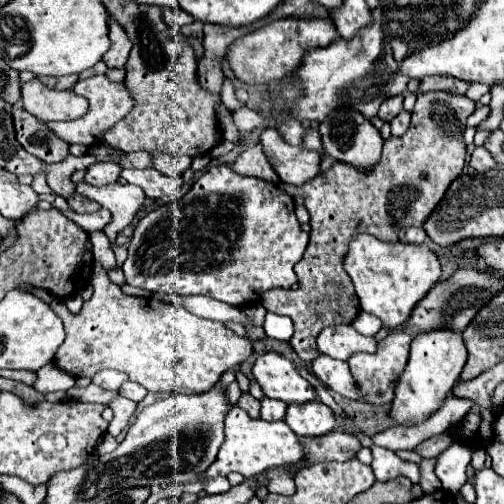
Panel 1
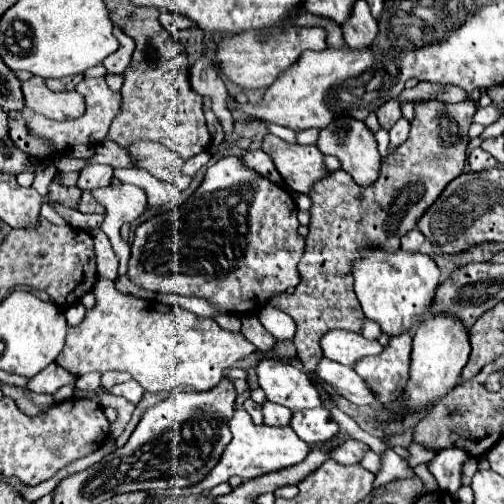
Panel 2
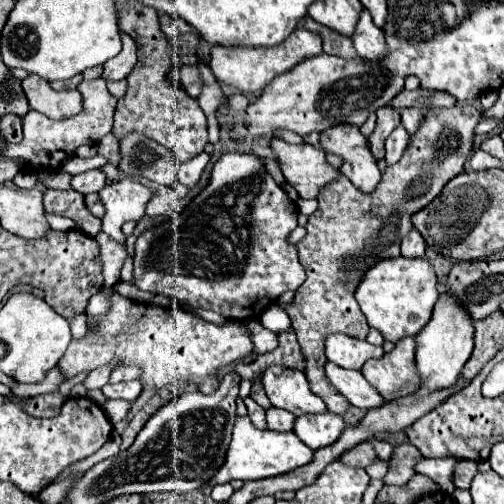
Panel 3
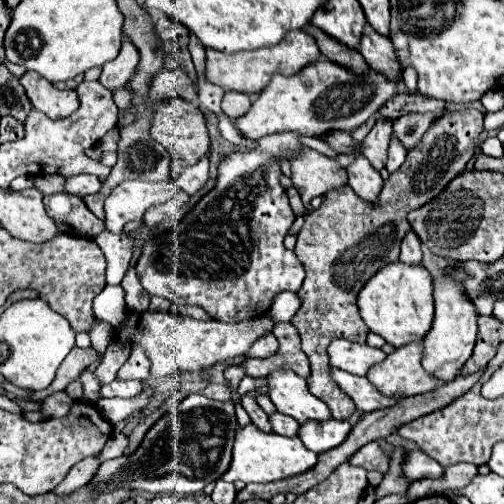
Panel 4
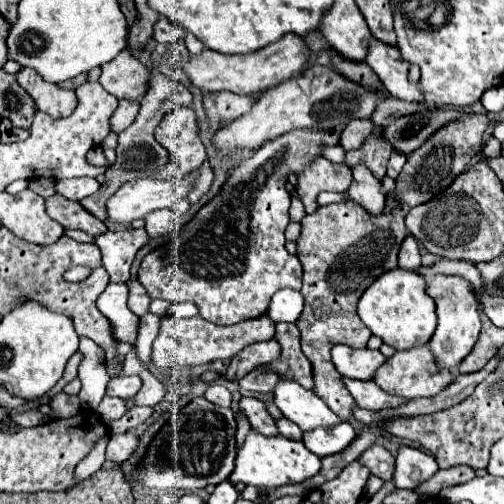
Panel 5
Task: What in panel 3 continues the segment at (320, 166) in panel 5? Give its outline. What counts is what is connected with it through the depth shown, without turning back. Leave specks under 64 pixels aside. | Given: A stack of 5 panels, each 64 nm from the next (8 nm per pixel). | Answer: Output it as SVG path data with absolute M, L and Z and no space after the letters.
M272 138L270 148L280 160L286 182L292 184L304 200L316 198L320 188L340 176L340 170L328 164L322 148L310 144L288 144L280 138Z

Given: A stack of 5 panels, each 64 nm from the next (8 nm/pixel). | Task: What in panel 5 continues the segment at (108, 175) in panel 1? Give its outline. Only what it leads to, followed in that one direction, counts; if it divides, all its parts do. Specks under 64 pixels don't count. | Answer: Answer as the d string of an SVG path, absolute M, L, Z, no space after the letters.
M68 178L68 180L56 180L56 194L64 196L66 200L80 202L82 198L96 192L100 184L94 178Z

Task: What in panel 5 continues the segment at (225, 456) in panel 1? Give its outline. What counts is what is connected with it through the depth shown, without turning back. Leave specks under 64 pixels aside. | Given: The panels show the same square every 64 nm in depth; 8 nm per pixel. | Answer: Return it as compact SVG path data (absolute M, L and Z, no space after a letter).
M250 430L244 446L236 454L236 468L228 480L232 484L244 482L244 484L262 486L262 488L278 488L278 486L286 486L286 484L302 484L304 480L316 476L316 472L320 472L320 466L322 466L320 458L316 454L308 452L304 442L288 440L284 436L266 438L266 436L260 436L258 432Z

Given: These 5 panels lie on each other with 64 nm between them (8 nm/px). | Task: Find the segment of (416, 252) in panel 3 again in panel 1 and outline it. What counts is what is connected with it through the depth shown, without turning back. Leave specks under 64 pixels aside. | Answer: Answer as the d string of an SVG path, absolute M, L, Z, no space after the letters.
M404 228L404 232L400 232L400 240L404 244L422 244L426 240L424 230L422 228Z

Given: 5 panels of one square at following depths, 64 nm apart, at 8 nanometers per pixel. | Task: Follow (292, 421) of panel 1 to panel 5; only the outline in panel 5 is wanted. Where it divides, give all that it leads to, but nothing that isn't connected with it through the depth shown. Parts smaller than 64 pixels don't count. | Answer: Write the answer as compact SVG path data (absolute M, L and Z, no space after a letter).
M342 422L336 428L318 428L316 432L304 432L304 444L310 452L324 458L348 448L356 436L356 430L348 422Z

